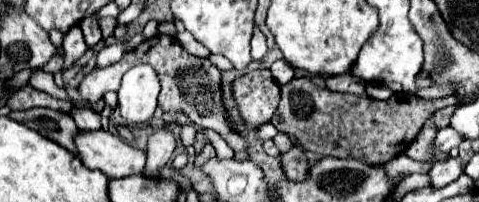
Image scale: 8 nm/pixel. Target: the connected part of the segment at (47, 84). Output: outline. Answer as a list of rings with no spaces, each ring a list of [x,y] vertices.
[[[36,70],[32,74],[29,82],[35,89],[46,92],[57,99],[70,101],[66,90],[55,84],[52,73],[46,73],[43,70]]]

